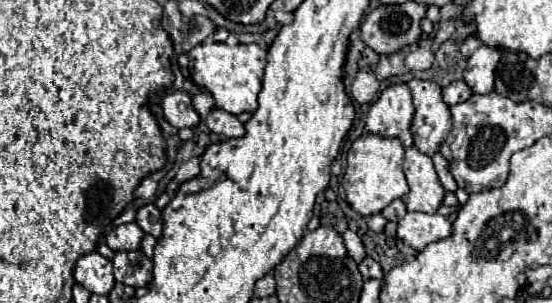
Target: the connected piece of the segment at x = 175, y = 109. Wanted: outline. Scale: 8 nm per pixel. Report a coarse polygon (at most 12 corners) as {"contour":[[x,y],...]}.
{"contour":[[172,91],[162,101],[170,125],[196,127],[200,117],[190,95]]}

